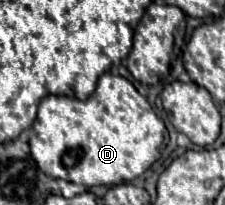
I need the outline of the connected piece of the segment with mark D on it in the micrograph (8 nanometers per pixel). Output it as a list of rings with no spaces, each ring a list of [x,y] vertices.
[[[104,73],[94,93],[84,101],[58,95],[46,95],[40,101],[30,151],[38,167],[50,177],[86,187],[110,187],[142,175],[162,155],[164,131],[162,119],[128,79]]]

